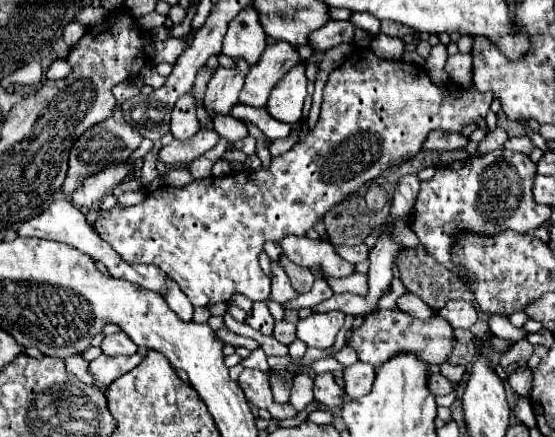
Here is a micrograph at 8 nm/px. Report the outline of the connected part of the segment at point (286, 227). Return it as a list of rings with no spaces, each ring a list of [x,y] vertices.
[[[357,49],[349,55],[349,59],[339,67],[335,69],[331,75],[329,75],[329,81],[325,85],[325,91],[323,91],[323,103],[321,103],[321,115],[319,115],[319,121],[317,125],[305,135],[303,141],[299,141],[297,145],[293,145],[291,151],[279,155],[279,157],[273,157],[271,159],[271,165],[269,167],[259,167],[257,171],[233,171],[225,177],[207,177],[207,179],[197,179],[185,187],[171,187],[171,185],[159,185],[155,191],[151,191],[143,203],[139,205],[133,205],[133,207],[123,207],[123,205],[115,205],[113,209],[109,211],[99,211],[97,213],[97,219],[93,221],[93,229],[97,231],[97,235],[107,241],[113,251],[125,261],[125,263],[151,263],[151,265],[157,265],[161,271],[165,271],[173,281],[177,281],[177,285],[181,287],[181,291],[189,297],[191,305],[193,307],[207,307],[207,305],[213,305],[213,303],[229,303],[231,297],[235,293],[241,293],[245,297],[249,297],[251,301],[265,301],[271,293],[271,279],[261,271],[259,267],[259,255],[263,251],[263,245],[267,241],[281,241],[283,237],[287,235],[307,235],[307,231],[311,231],[319,221],[323,221],[325,213],[339,205],[341,201],[345,201],[349,195],[353,195],[355,191],[359,191],[359,187],[367,181],[373,181],[377,179],[383,171],[387,171],[389,167],[395,167],[411,157],[415,157],[417,153],[421,153],[421,147],[427,139],[427,135],[433,131],[433,129],[441,129],[441,131],[461,131],[463,125],[467,123],[477,123],[479,119],[483,119],[489,111],[489,105],[493,101],[493,95],[491,93],[479,93],[477,89],[457,89],[457,97],[451,93],[451,91],[441,91],[431,79],[429,75],[425,73],[425,69],[421,65],[411,65],[411,63],[405,63],[405,61],[387,61],[387,59],[379,59],[373,51],[369,49]]]

